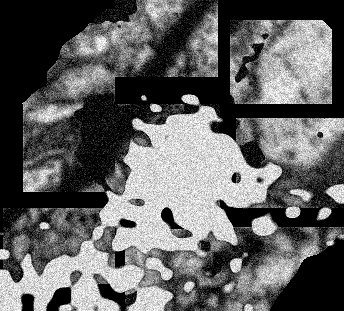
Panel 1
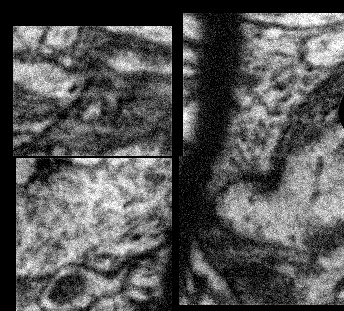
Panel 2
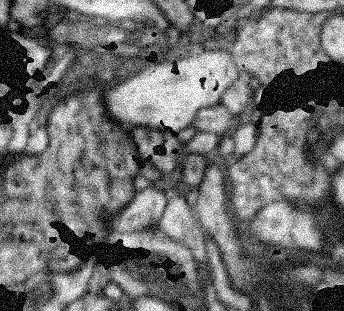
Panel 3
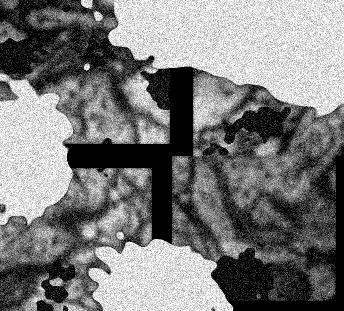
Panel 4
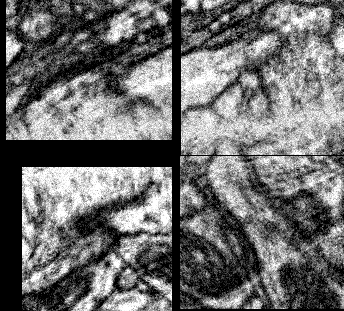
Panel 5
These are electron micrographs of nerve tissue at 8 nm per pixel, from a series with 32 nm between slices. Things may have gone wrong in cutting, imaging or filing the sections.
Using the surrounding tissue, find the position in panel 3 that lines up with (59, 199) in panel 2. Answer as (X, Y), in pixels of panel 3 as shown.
(12, 196)

